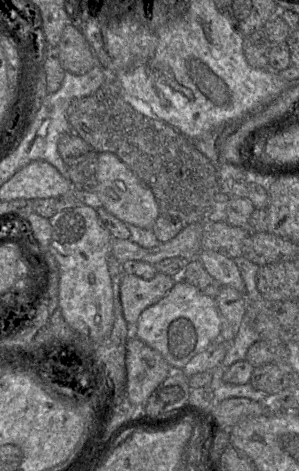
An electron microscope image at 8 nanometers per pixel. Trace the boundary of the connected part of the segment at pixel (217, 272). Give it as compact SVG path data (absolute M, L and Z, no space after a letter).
M201 250L198 259L223 287L233 287L245 295L245 284L234 259L211 250Z

